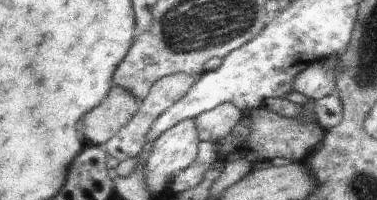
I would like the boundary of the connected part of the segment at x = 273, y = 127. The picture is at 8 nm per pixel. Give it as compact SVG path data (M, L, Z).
M265 104L257 109L244 112L241 121L235 125L231 135L223 137L216 148L218 159L225 161L235 159L247 159L256 165L261 162L270 162L275 157L285 157L291 162L304 161L315 145L321 143L325 130L318 123L305 123L295 121L295 118L281 116L265 107Z

